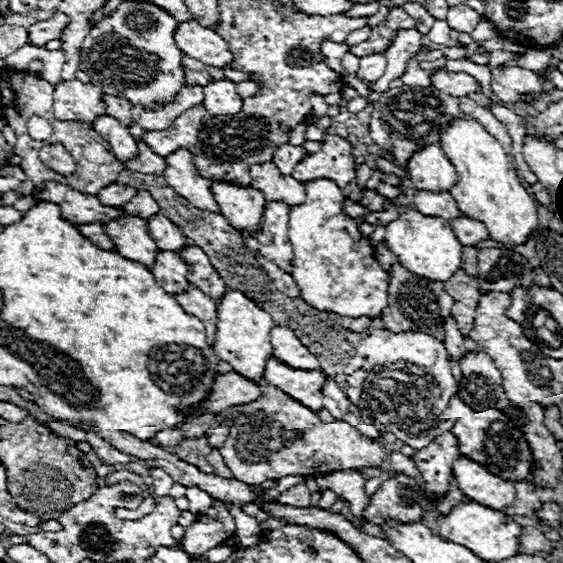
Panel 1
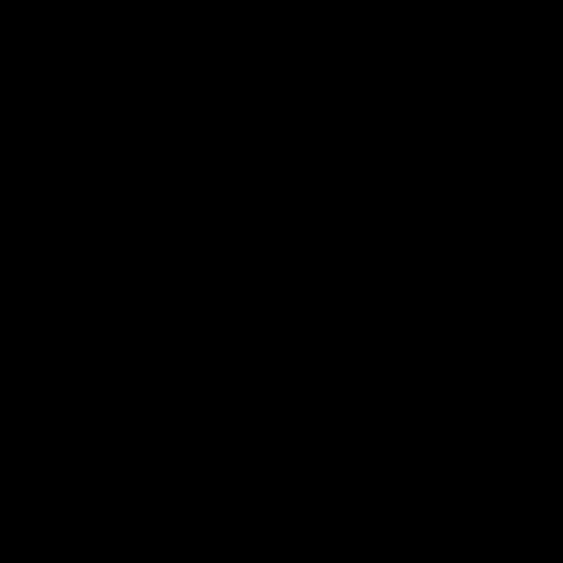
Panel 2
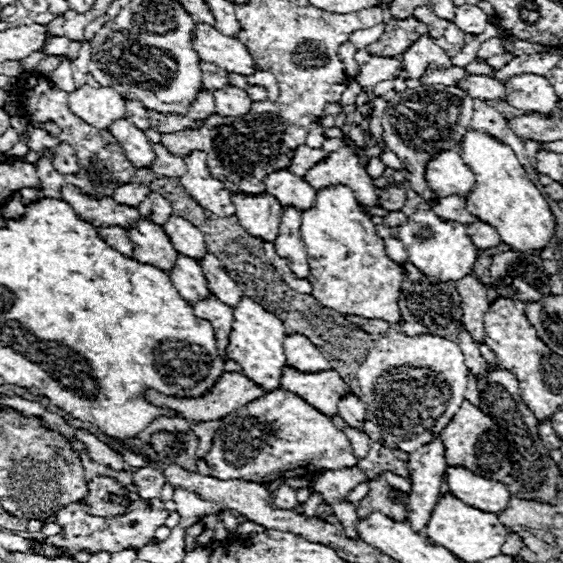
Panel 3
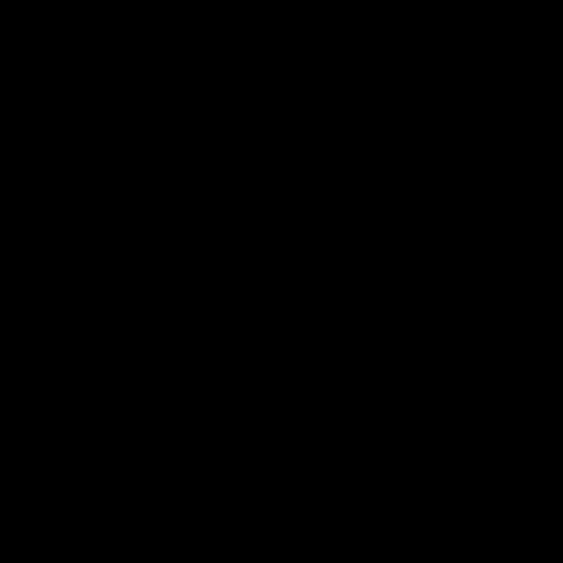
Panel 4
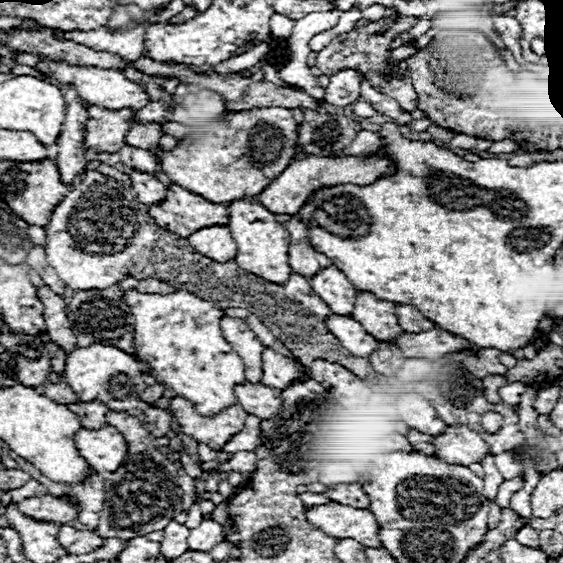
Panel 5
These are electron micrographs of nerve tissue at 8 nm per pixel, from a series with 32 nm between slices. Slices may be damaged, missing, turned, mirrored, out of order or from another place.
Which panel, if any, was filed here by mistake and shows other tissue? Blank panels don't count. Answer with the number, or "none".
none

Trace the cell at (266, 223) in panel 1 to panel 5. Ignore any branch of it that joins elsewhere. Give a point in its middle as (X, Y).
(240, 336)

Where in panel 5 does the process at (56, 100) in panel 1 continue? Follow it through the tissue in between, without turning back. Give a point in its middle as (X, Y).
(458, 445)

